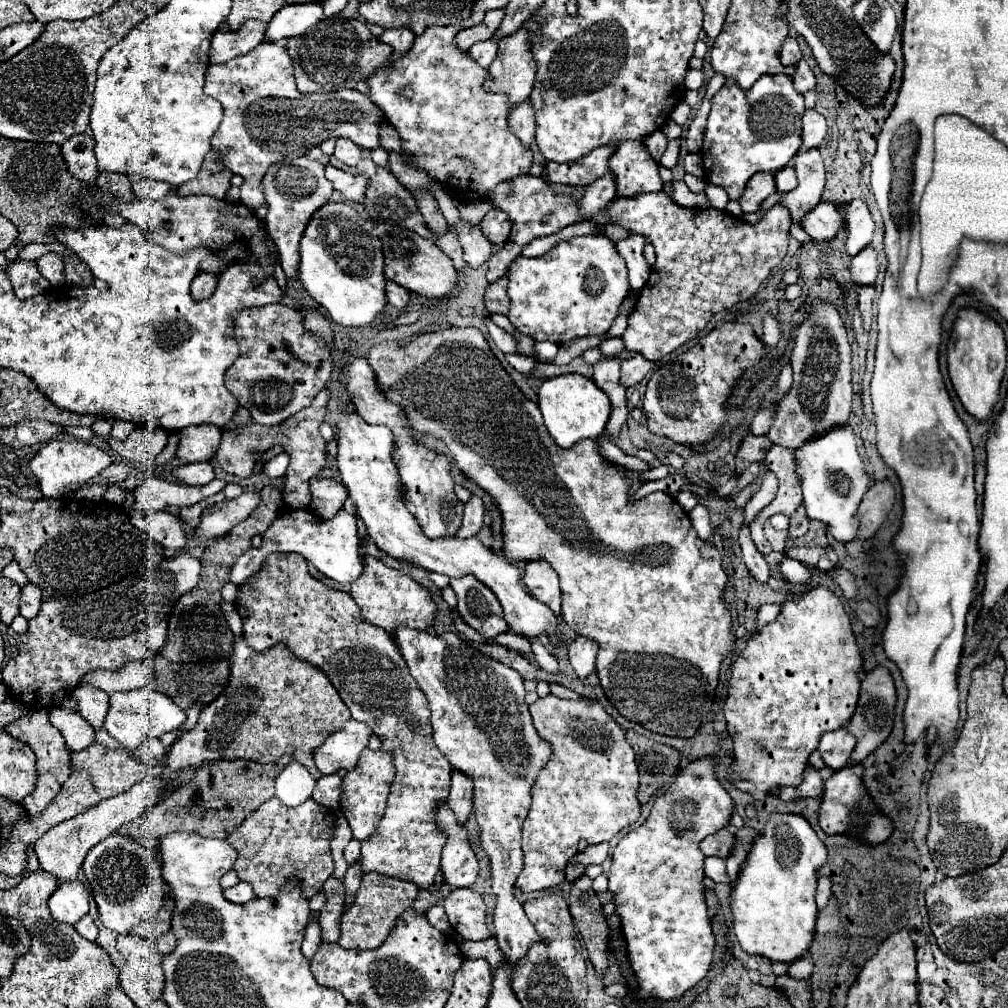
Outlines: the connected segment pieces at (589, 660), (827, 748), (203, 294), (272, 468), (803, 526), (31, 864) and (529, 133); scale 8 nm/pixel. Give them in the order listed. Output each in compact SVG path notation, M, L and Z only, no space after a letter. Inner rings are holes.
M575 636L575 640L567 646L567 658L579 678L587 678L595 670L597 650L599 644L585 636Z
M845 728L827 732L819 742L819 754L825 766L833 770L841 770L843 766L847 766L853 748L855 748L855 736L849 734Z
M199 272L193 282L191 282L191 294L193 294L193 300L205 300L209 298L215 288L217 288L217 276L215 274L209 274L209 272Z
M283 452L265 464L263 472L269 476L269 478L281 478L289 466L290 457L286 452Z
M801 504L801 506L795 510L795 514L791 516L789 536L799 538L799 536L803 536L807 530L809 530L809 518L807 518L807 514L805 514L805 506Z
M29 844L27 846L27 858L25 858L25 870L23 870L23 874L31 874L37 868L39 868L39 860L37 860L35 850L33 850L33 844Z
M529 100L517 104L509 112L509 126L521 138L521 142L525 142L525 146L535 142L535 112Z

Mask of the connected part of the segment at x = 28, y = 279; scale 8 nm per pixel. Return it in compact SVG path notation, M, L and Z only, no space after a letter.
M33 260L11 262L7 266L7 278L11 280L13 290L15 290L17 298L21 298L21 300L45 294L51 288L51 284L39 274L37 264Z

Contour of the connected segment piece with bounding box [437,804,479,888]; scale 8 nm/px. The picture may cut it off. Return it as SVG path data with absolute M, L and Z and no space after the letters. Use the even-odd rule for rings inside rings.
M447 804L437 810L437 820L447 830L447 844L441 854L441 872L451 888L469 888L477 880L477 858L467 840L467 828L457 826L453 812Z

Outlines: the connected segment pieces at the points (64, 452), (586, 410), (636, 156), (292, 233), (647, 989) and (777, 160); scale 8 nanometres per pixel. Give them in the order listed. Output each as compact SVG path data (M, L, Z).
M51 440L39 448L35 458L29 462L33 476L39 480L39 488L45 498L59 498L63 486L67 484L85 484L91 478L99 476L107 466L111 466L111 458L107 452L99 450L93 444L77 442L77 440Z
M563 374L545 380L537 390L537 406L543 414L545 426L551 438L561 448L571 448L575 442L583 438L597 438L605 430L607 418L611 414L611 406L607 396L597 384L581 374Z
M619 142L617 154L609 160L609 170L613 170L617 178L617 194L623 198L659 192L663 188L659 164L649 156L641 142Z
M301 156L295 160L283 160L269 168L269 172L263 178L263 190L269 204L269 212L265 218L265 226L269 226L269 234L273 234L273 240L279 248L281 268L289 280L297 278L297 266L299 266L299 240L311 220L311 216L325 206L331 200L333 186L325 178L325 166L319 160Z
M701 758L691 762L685 770L677 774L671 788L667 788L667 792L655 800L645 824L625 834L615 846L607 878L609 878L609 892L615 900L615 912L621 920L627 958L639 984L635 992L637 1000L645 998L675 1000L683 996L689 988L693 988L699 980L703 980L705 974L709 972L715 936L711 930L711 918L707 914L707 904L705 904L705 884L703 884L705 856L699 850L699 842L705 836L715 834L725 824L729 824L733 808L735 802L721 788L715 776L715 760Z
M765 74L749 90L741 90L735 78L727 78L725 86L711 100L711 112L705 124L701 146L705 178L715 186L725 188L731 200L739 200L753 174L775 174L799 152L803 112L803 96L785 74Z

